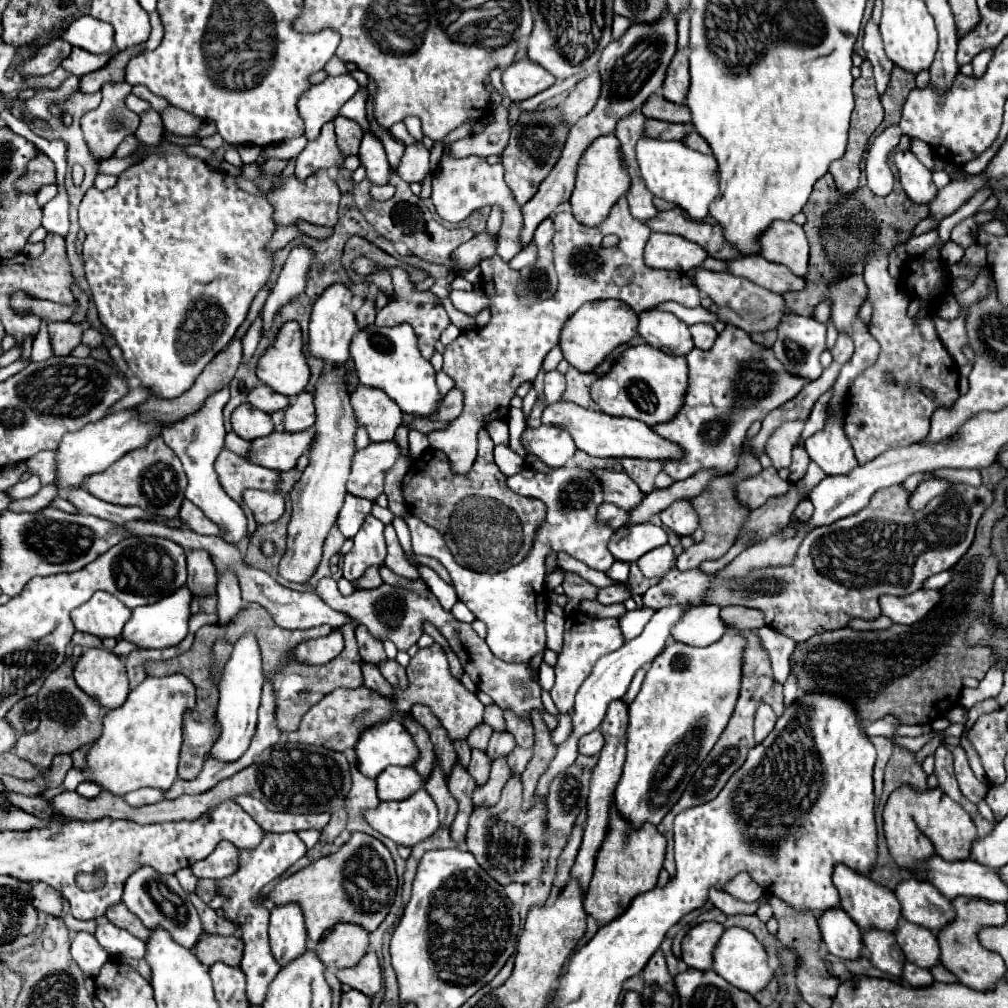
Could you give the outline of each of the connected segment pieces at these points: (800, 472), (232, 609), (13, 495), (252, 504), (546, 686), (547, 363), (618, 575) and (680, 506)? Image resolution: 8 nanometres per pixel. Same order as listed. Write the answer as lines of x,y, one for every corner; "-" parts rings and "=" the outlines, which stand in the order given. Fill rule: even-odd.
796,445
794,451
792,451
792,465
788,467
788,469
790,469
788,481
790,481
790,483
798,483
798,481
804,477
806,469
808,469
808,463
810,463
810,457
808,457
806,449
800,447
800,445
=
222,571
218,579
218,625
228,625
240,611
240,585
234,571
=
30,475
30,479
26,481
20,481
16,485
12,485
10,489
6,489
4,493
12,499
12,501
18,501
18,499
26,499
26,497
32,497
40,491
40,477
36,475
=
248,489
244,493
244,501
252,509
254,519
256,519
258,525
278,521
284,515
284,507
286,507
286,499
284,499
282,491
278,491
278,493
266,493
266,491
=
542,663
538,675
540,675
540,685
542,685
542,689
544,689
544,691
550,691
550,689
554,687
554,669
552,669
550,665
=
554,347
554,349
546,355
546,359
544,359
544,363
542,363
542,369
548,373
550,369
556,369
560,361
562,361
562,351
560,351
560,347
=
615,561
606,574
616,582
626,582
629,577
630,565
628,563
622,563
621,561
=
686,499
676,501
668,509
664,509
660,513
660,519
662,519
662,525
672,529
678,537
692,535
698,529
698,515
696,515
694,507

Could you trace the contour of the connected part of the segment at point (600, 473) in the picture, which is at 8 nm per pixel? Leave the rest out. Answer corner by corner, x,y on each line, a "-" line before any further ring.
594,469
594,473
604,487
606,501
612,501
626,511
634,509
634,505
638,505
638,501
642,501
644,493
638,489
638,485
626,473
604,471
604,469

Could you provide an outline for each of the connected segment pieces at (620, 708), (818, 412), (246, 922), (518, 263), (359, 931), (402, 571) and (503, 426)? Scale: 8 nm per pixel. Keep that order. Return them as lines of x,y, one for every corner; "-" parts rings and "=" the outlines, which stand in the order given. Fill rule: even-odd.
612,701
606,709
606,717
602,719
600,731
606,739
606,745
600,751
600,759
594,767
592,779
590,779
590,797
588,797
588,821
586,821
586,829
584,829
584,841
582,847
578,851
576,863
572,867
572,879
578,879
582,891
588,891
590,885
590,877
594,873
594,861
596,861
596,853
602,847
602,841
606,839
606,833
610,829
610,807
614,801
614,789
620,781
622,775
622,765
624,765
624,757
626,757
626,729
628,729
628,707
622,701
=
832,391
824,393
824,395
816,401
816,405
814,405
814,409
812,409
812,413
810,413
810,417
808,417
808,421
805,422
800,442
804,443
810,435
814,435
816,431
820,431
820,429
824,427
824,423
826,423
826,403
830,401
830,397
832,397
=
266,833
258,849
238,851
238,871
236,873
216,881
216,887
218,887
216,893
226,897
226,901
222,903
222,909
226,911
226,919
236,923
242,931
242,941
244,941
242,971
246,975
246,999
250,1001
250,1005
260,1005
264,1001
268,985
280,971
280,965
276,963
270,951
268,936
270,911
262,907
258,891
270,881
274,881
276,877
280,877
290,865
294,865
304,855
306,855
306,845
296,833
=
530,243
524,251
520,251
520,253
510,261
510,267
518,271
518,269
522,269
522,267
534,265
534,261
536,261
536,249
534,249
534,243
=
338,923
324,933
314,951
328,969
354,967
368,951
368,937
370,933
364,931
360,925
=
386,525
386,543
388,543
388,557
386,557
386,565
390,565
390,569
394,569
394,573
398,573
400,577
410,577
410,579
420,579
420,573
414,565
410,565
404,557
404,551
400,547
400,541
396,537
396,531
392,525
=
505,420
492,421
490,425
486,425
486,431
490,433
492,441
496,445
508,445
508,423

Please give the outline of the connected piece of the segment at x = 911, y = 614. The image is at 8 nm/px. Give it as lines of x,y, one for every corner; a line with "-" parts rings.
920,589
908,597
892,597
884,595
880,597
882,615
890,617
894,623
902,625
914,625
926,617
926,613
938,605
942,599
942,589

